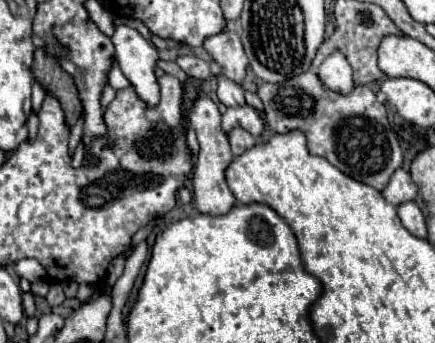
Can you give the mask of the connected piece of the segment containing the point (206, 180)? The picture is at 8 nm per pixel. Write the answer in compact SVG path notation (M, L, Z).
M198 95L188 117L190 117L190 125L196 129L198 143L200 143L198 161L194 167L194 207L200 213L210 213L210 215L228 213L228 209L232 209L232 205L236 203L236 197L226 183L226 169L234 157L230 153L228 137L220 127L218 105L208 95Z

